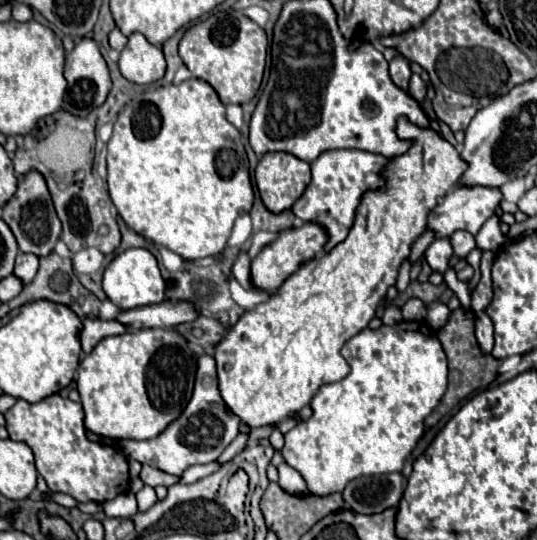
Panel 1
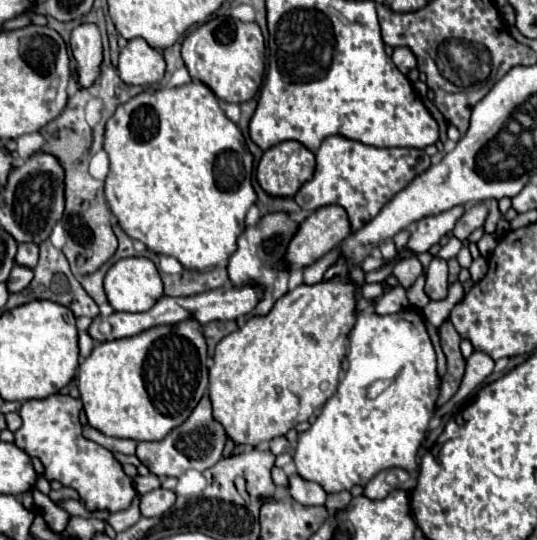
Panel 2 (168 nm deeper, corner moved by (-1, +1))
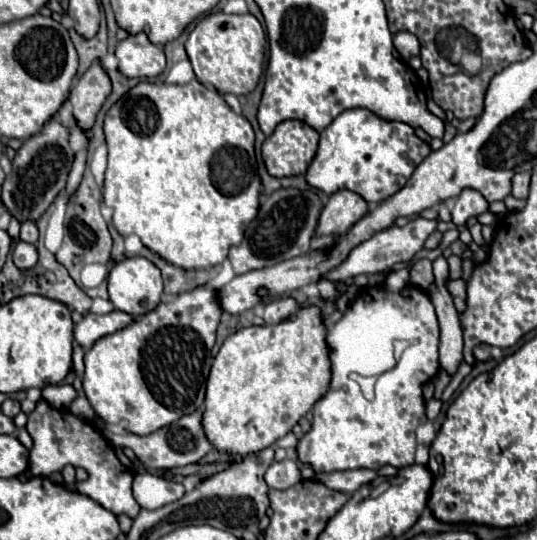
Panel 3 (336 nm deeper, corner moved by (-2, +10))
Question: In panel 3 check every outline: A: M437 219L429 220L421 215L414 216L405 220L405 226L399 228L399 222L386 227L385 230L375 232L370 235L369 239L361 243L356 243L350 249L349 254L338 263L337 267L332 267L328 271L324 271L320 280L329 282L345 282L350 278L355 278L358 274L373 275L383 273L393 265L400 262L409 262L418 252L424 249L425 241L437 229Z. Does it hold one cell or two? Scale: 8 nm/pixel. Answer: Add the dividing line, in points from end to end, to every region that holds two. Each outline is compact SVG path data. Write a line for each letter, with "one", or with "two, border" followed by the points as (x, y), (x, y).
A: one

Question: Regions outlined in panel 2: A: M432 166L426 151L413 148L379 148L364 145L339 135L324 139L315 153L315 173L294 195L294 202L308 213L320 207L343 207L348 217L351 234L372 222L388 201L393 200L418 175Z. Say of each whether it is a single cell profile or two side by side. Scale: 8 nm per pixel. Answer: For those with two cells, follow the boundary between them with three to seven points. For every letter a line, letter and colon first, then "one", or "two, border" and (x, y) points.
A: one

